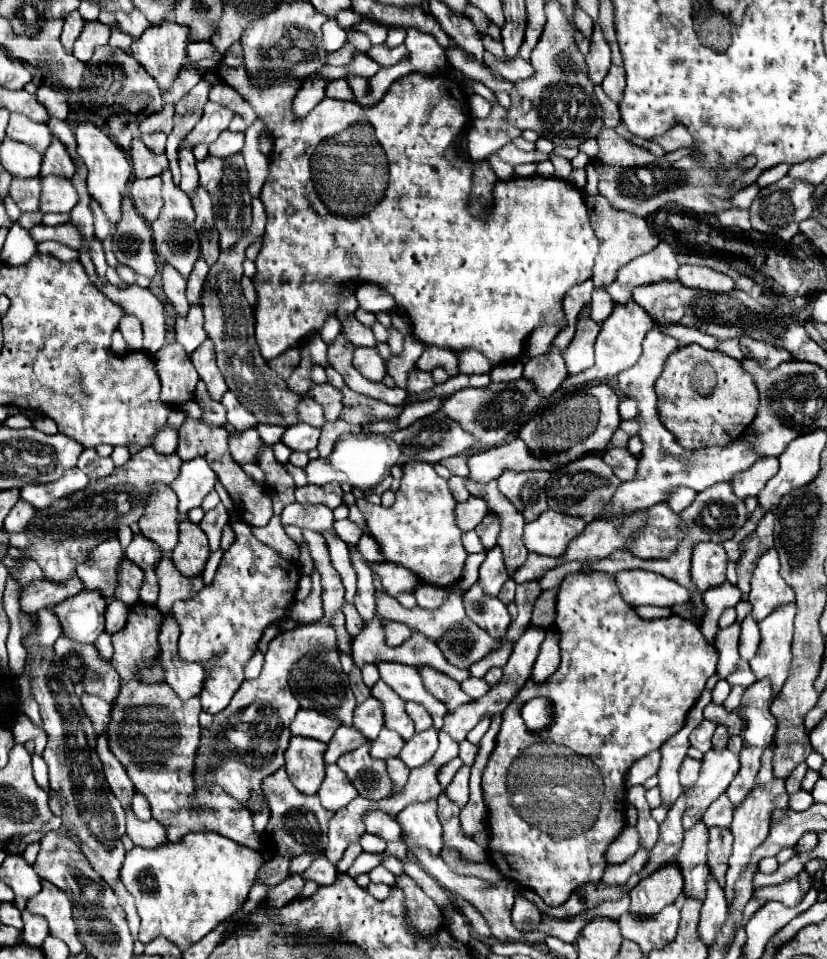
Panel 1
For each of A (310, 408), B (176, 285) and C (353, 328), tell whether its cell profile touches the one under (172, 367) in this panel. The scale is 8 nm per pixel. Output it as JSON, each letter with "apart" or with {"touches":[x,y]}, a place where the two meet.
{"A":"apart","B":"apart","C":"apart"}

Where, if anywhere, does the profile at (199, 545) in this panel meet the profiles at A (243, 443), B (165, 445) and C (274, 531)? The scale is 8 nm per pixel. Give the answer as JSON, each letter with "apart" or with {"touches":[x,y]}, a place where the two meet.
{"A":"apart","B":"apart","C":"apart"}

